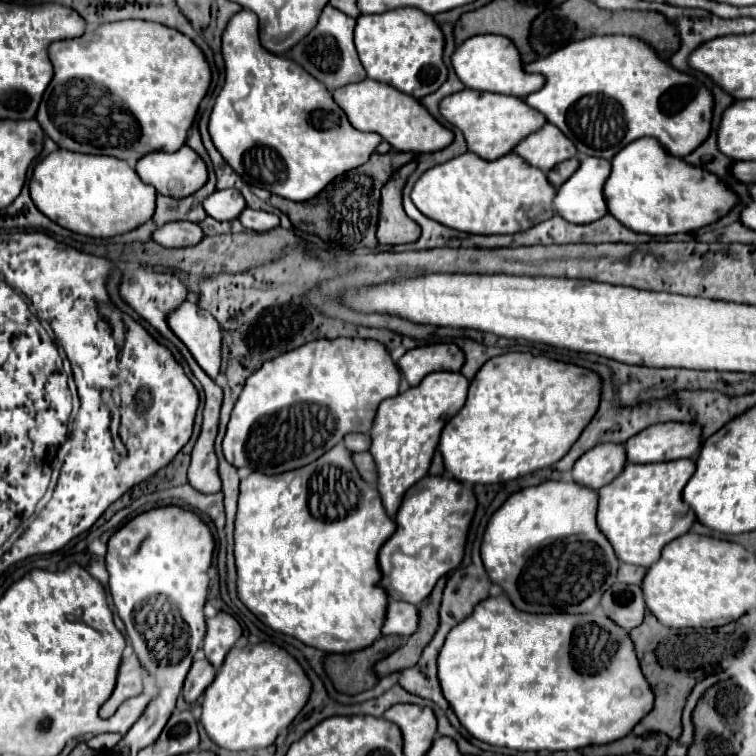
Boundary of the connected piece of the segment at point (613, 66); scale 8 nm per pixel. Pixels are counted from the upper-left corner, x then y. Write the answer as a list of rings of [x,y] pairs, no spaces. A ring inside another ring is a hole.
[[[606,34],[606,36],[590,36],[590,38],[586,38],[586,40],[578,40],[578,42],[572,42],[572,44],[568,44],[568,46],[564,46],[564,48],[560,48],[560,50],[556,50],[556,52],[552,52],[550,56],[546,56],[546,58],[540,58],[540,60],[534,60],[534,62],[530,62],[530,64],[526,64],[524,66],[524,70],[526,72],[538,72],[538,74],[542,74],[544,78],[546,78],[546,84],[544,84],[544,88],[542,90],[538,90],[538,92],[534,92],[534,94],[530,94],[530,96],[526,96],[526,102],[532,106],[532,108],[536,108],[536,110],[540,110],[546,118],[548,118],[548,124],[544,126],[544,128],[540,128],[538,132],[534,132],[534,134],[530,134],[528,138],[524,138],[516,148],[514,148],[514,152],[516,154],[520,154],[528,164],[532,164],[532,166],[536,166],[536,168],[542,168],[542,170],[552,170],[558,162],[564,162],[564,160],[568,160],[568,158],[572,158],[572,156],[576,156],[576,150],[580,152],[580,154],[586,154],[586,156],[596,156],[596,158],[604,158],[604,160],[612,160],[624,146],[628,146],[630,142],[634,142],[634,140],[638,140],[638,138],[644,138],[644,136],[652,136],[652,138],[656,138],[656,140],[660,140],[660,144],[670,152],[670,154],[674,154],[674,156],[680,156],[680,158],[684,158],[684,156],[688,156],[688,154],[692,154],[706,138],[708,138],[708,134],[710,134],[710,128],[712,128],[712,110],[714,110],[714,96],[712,96],[712,92],[696,78],[696,76],[690,76],[690,74],[686,74],[686,72],[680,72],[680,70],[676,70],[676,68],[672,68],[668,62],[664,62],[656,52],[654,52],[654,48],[652,46],[648,46],[644,40],[640,40],[640,38],[632,38],[632,36],[624,36],[624,34]]]

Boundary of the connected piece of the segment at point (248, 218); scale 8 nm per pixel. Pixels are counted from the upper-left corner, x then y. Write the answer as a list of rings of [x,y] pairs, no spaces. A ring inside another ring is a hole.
[[[246,208],[238,220],[242,222],[242,226],[246,230],[254,230],[254,232],[268,232],[280,224],[276,214],[268,214],[268,212],[260,212],[260,210],[252,210],[252,208]]]

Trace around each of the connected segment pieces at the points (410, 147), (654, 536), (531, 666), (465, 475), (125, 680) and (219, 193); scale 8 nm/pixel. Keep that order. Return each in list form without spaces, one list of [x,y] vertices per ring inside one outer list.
[[[370,78],[358,82],[358,84],[346,84],[332,92],[334,100],[346,116],[350,116],[350,122],[360,132],[376,132],[386,142],[392,144],[394,150],[400,152],[436,152],[452,144],[454,132],[444,128],[422,104],[420,100],[392,88],[390,84],[374,82]]]
[[[690,458],[658,464],[626,464],[624,472],[598,490],[598,526],[610,538],[618,558],[628,564],[652,566],[662,548],[686,534],[696,522],[694,512],[682,500],[682,490],[692,478],[696,462]]]
[[[506,594],[500,596],[490,596],[482,600],[470,618],[462,622],[462,626],[454,626],[454,630],[448,634],[442,654],[438,656],[438,678],[442,682],[442,690],[446,694],[446,700],[454,708],[458,720],[462,726],[478,740],[492,744],[492,746],[504,746],[504,748],[514,748],[514,750],[576,750],[584,748],[590,744],[608,744],[618,738],[624,738],[626,734],[632,732],[632,728],[652,710],[654,706],[654,692],[648,684],[648,680],[642,674],[640,662],[636,658],[634,642],[630,634],[618,626],[614,620],[610,620],[602,610],[594,610],[588,614],[530,614],[514,608],[514,604],[508,600]]]
[[[508,352],[508,354],[502,354],[502,356],[494,356],[490,358],[480,370],[478,374],[474,376],[472,384],[470,384],[470,392],[468,392],[468,400],[464,404],[464,408],[458,412],[458,416],[454,416],[442,430],[442,438],[440,438],[440,452],[444,456],[444,466],[446,466],[446,474],[460,480],[460,482],[466,482],[466,484],[496,484],[496,482],[508,482],[508,480],[514,480],[514,478],[520,478],[520,476],[526,476],[534,470],[540,470],[544,466],[552,466],[554,462],[558,462],[570,448],[572,444],[580,438],[584,426],[592,420],[592,416],[596,414],[598,410],[598,404],[600,404],[600,396],[602,396],[602,380],[596,372],[588,370],[588,368],[582,368],[582,366],[576,366],[576,364],[566,364],[566,362],[560,362],[560,360],[552,360],[552,358],[546,358],[546,356],[532,356],[530,352]]]
[[[132,654],[132,656],[122,660],[116,688],[114,688],[112,696],[108,698],[108,702],[104,702],[104,706],[100,708],[100,716],[102,718],[110,718],[124,700],[142,694],[142,688],[144,688],[142,672],[144,672],[144,668],[142,668],[140,660],[136,658],[136,654]]]
[[[216,190],[212,196],[206,198],[204,210],[214,220],[234,220],[246,208],[246,200],[238,190]]]

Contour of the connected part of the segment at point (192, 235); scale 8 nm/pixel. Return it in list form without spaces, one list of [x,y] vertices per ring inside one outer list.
[[[168,222],[166,226],[158,228],[152,236],[152,240],[156,240],[166,248],[196,246],[202,238],[204,238],[204,232],[194,222]]]

